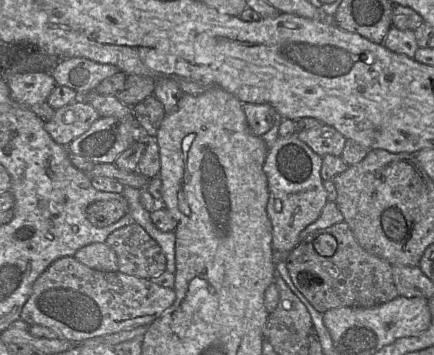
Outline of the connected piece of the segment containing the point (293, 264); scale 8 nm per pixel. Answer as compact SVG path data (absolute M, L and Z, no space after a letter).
M345 221L311 232L290 251L285 263L296 288L321 313L337 307L373 307L399 296L392 265L362 248Z

